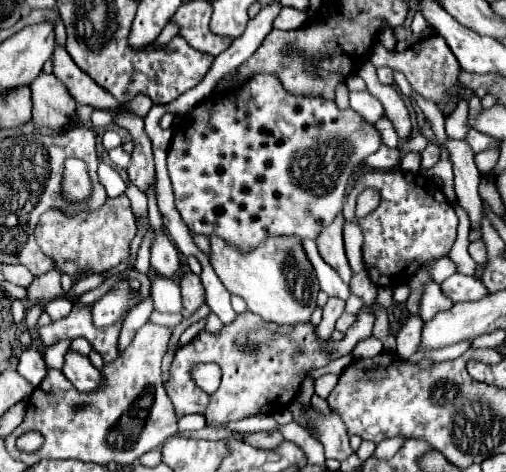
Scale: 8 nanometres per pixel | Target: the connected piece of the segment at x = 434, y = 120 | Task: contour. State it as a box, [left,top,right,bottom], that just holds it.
[412,90,450,145]

